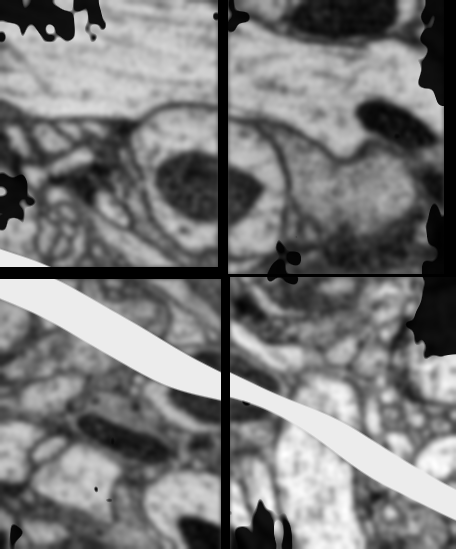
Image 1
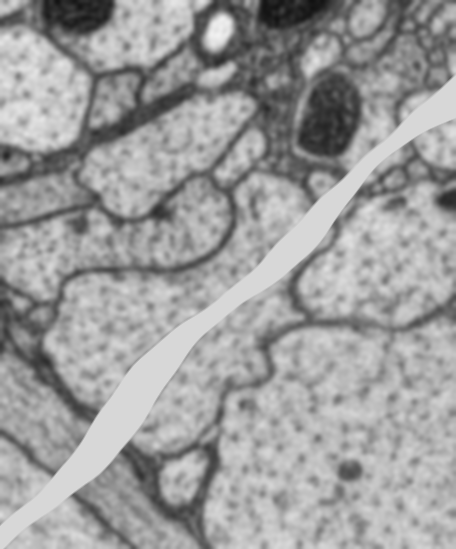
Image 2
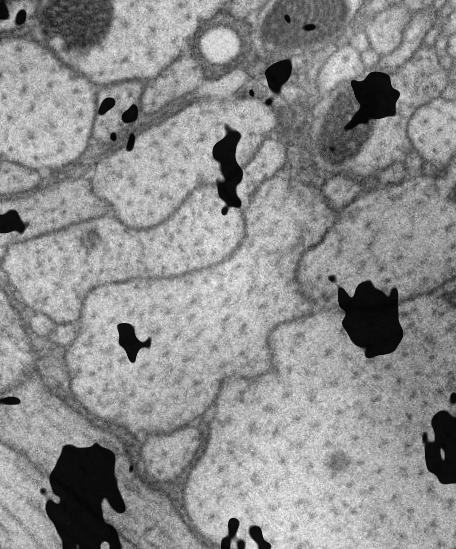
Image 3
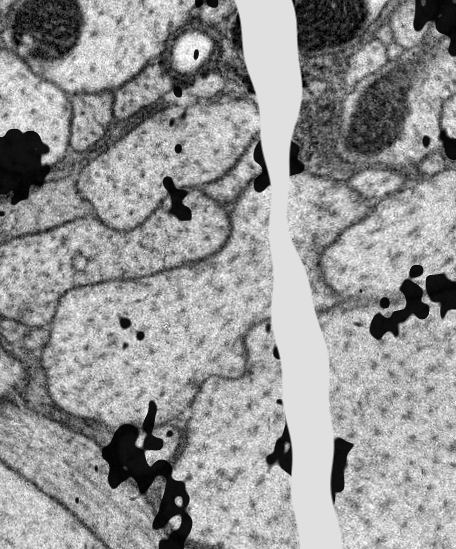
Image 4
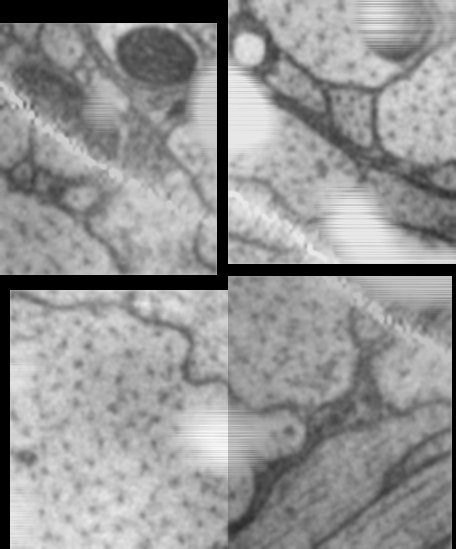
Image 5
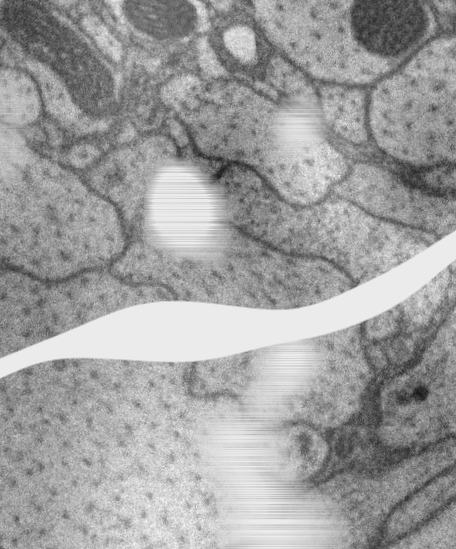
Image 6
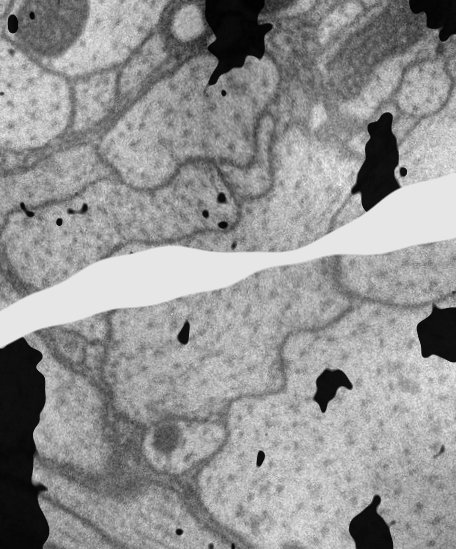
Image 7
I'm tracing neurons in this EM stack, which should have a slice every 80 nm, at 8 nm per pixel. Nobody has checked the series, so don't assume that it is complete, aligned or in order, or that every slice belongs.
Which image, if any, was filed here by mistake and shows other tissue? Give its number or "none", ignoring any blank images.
1

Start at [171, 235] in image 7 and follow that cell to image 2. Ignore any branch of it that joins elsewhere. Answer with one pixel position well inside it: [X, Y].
[34, 257]

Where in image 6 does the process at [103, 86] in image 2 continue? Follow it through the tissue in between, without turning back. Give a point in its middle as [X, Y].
[344, 110]

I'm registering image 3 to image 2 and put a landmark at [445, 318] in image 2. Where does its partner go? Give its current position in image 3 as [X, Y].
[430, 302]

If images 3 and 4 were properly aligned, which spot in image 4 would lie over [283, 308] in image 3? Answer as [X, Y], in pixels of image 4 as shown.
[261, 311]

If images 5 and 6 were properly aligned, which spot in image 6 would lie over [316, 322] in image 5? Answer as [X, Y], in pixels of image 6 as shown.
[332, 343]

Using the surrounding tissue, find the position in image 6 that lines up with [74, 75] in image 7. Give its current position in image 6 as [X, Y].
[370, 85]

